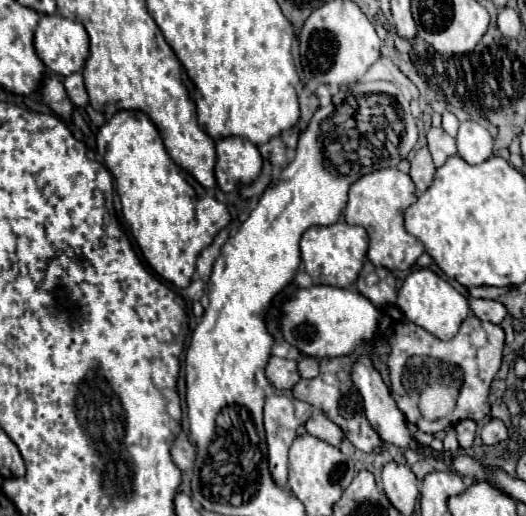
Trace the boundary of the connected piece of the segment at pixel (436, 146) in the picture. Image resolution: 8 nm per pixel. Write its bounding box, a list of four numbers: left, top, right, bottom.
[427,129,457,167]

